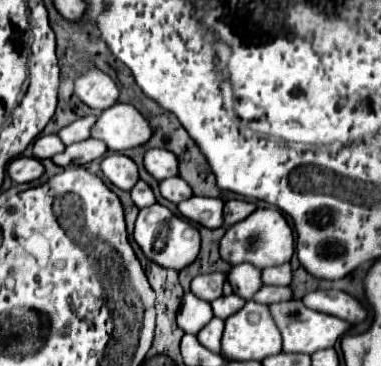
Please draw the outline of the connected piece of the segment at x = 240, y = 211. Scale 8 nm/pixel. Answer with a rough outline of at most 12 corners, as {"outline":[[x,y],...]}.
{"outline":[[230,200],[224,224],[232,226],[256,210],[254,202]]}

